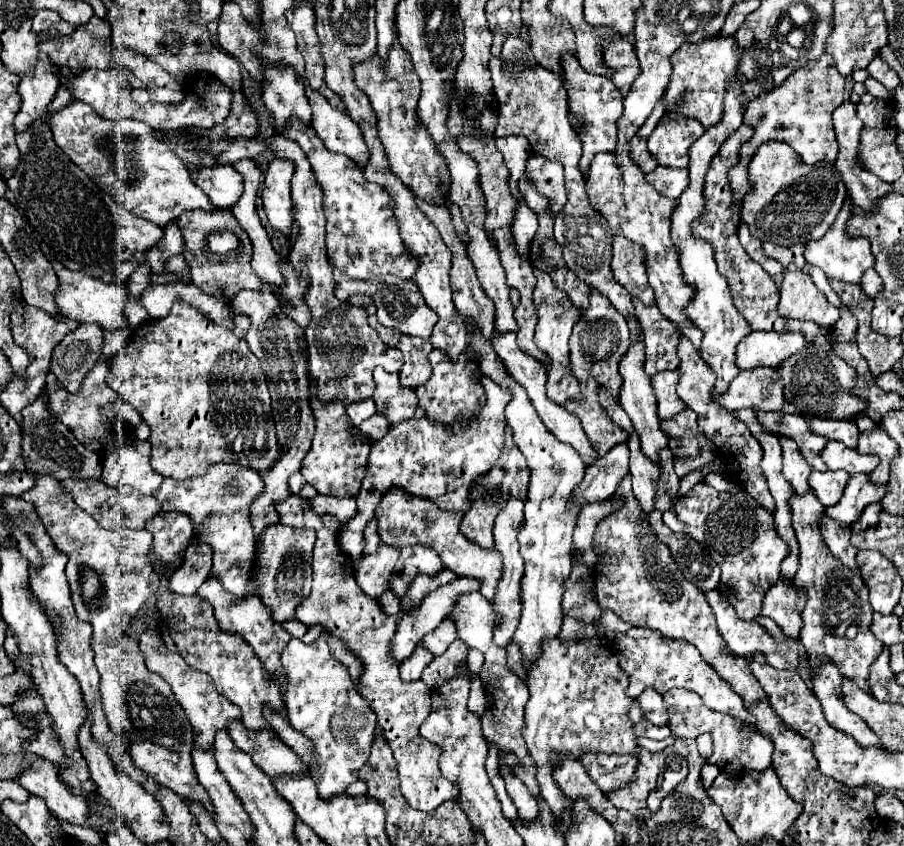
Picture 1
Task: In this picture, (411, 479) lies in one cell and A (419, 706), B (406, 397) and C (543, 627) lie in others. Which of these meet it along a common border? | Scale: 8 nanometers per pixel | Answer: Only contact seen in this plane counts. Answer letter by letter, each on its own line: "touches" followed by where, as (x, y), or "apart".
A: touches (341, 547)
B: touches (402, 421)
C: touches (507, 390)

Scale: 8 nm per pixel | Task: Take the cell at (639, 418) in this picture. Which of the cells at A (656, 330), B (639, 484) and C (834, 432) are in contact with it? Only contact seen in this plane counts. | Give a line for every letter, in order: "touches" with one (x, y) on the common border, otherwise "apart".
A: touches (644, 361)
B: touches (644, 453)
C: apart

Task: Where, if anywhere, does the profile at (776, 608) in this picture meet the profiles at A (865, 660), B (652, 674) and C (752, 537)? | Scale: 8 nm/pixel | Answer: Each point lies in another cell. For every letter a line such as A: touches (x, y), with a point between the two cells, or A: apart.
A: touches (803, 607)
B: apart
C: touches (766, 593)

